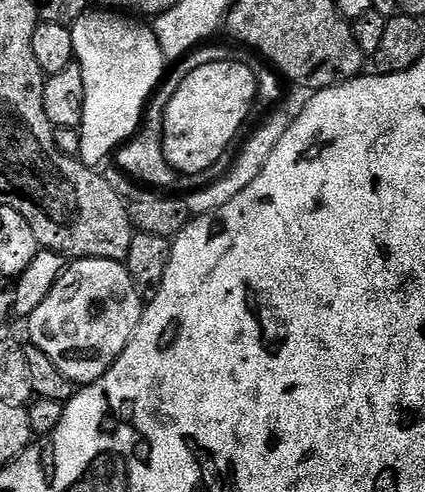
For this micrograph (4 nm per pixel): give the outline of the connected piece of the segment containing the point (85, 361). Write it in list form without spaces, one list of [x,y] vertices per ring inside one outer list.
[[[83,257],[74,260],[61,274],[53,290],[35,307],[35,311],[27,318],[32,344],[45,352],[47,359],[67,375],[78,386],[92,385],[119,359],[119,355],[127,347],[131,335],[141,318],[143,308],[142,294],[137,284],[131,279],[129,270],[119,261],[107,259],[91,259]]]

